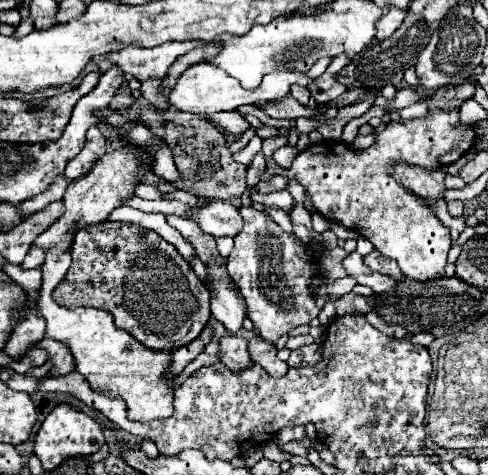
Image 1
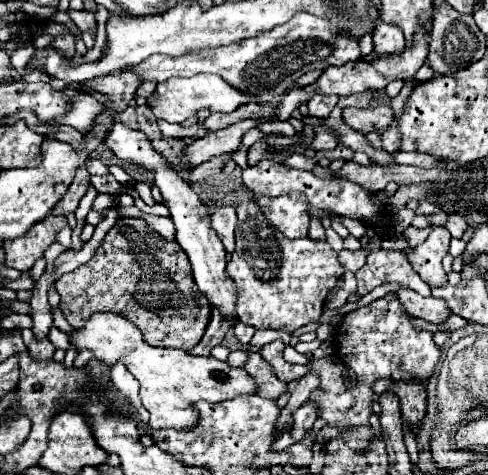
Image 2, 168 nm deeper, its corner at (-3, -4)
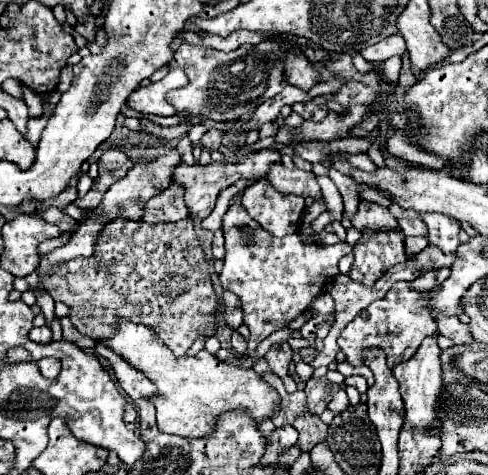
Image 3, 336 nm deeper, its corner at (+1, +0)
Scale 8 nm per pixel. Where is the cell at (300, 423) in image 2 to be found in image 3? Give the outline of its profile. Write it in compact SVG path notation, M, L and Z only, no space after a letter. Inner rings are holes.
M326 376L322 378L310 378L306 382L306 396L308 396L308 404L306 404L306 412L308 414L322 414L332 398L332 392L338 392L340 386L330 382Z

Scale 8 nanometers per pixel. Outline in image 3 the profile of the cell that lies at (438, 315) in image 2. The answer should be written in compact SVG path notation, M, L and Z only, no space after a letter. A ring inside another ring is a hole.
M440 312L436 316L436 324L438 324L438 332L442 336L448 336L454 344L470 344L472 342L468 324L462 324L456 316L446 316Z

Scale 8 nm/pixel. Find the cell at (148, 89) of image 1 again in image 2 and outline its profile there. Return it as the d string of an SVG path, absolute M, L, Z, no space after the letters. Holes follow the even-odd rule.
M158 120L157 121L158 126L164 134L164 136L170 138L183 138L183 137L189 137L194 138L196 136L196 133L199 129L198 125L192 125L190 127L183 127L180 124L177 123L169 123L165 120Z

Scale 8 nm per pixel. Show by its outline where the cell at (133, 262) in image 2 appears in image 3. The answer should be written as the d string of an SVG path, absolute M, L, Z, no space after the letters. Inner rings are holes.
M190 218L156 224L144 220L112 220L112 224L100 232L96 252L90 258L76 258L64 264L64 268L56 268L54 276L44 280L44 288L54 300L60 300L70 308L68 318L74 328L94 340L112 336L112 322L116 318L126 318L152 328L176 356L184 356L198 336L212 336L216 328L218 300L210 282L208 262L196 240Z

